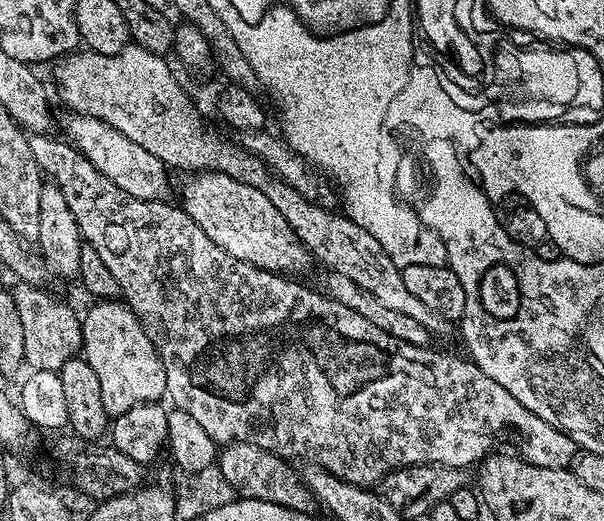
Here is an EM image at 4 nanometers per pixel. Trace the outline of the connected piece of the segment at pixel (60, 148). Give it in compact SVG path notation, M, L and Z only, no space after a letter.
M34 133L29 136L32 157L39 171L58 188L63 201L72 211L72 217L76 217L76 225L80 229L84 242L96 249L96 254L104 261L108 273L116 277L116 285L120 285L122 290L121 298L140 321L144 333L148 333L148 337L154 342L154 348L157 349L164 365L166 395L174 402L171 404L177 410L189 413L208 432L208 437L212 437L215 443L256 445L274 455L281 455L287 461L298 459L297 461L315 463L328 469L328 473L340 477L344 482L355 483L357 487L367 489L381 483L388 472L395 471L398 467L439 463L449 467L470 469L470 466L473 468L487 455L502 448L513 449L521 458L544 469L571 466L576 444L570 440L568 433L548 425L543 418L536 417L535 413L520 405L520 402L512 397L512 393L508 393L499 382L492 381L492 378L469 358L461 359L460 356L449 355L446 351L433 351L433 346L430 345L423 347L408 345L408 341L400 341L384 333L384 329L376 329L376 325L372 325L368 317L360 317L360 313L348 309L348 305L340 305L340 301L331 299L320 291L319 293L309 291L302 284L293 283L290 280L293 278L285 274L265 271L248 261L240 261L232 257L232 253L220 249L220 245L216 245L216 241L212 241L212 237L208 237L208 233L204 233L204 229L200 229L200 225L196 225L196 221L192 221L192 217L188 217L181 206L174 204L173 207L170 201L141 200L139 197L129 196L123 189L113 184L104 173L98 172L92 163L74 148L73 143L65 138L53 139L52 136L53 134L50 133Z

